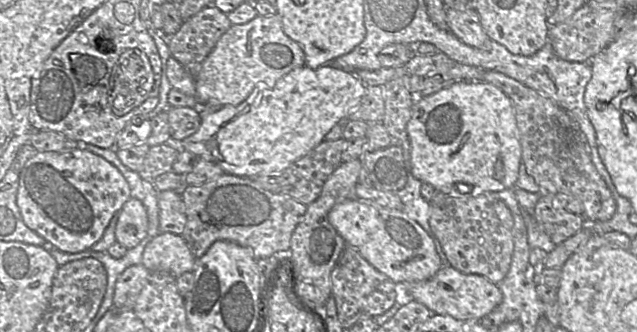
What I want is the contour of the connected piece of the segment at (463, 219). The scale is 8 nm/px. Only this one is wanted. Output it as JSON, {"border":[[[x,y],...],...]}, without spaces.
{"border":[[[483,193],[471,197],[447,196],[442,204],[432,204],[429,224],[437,237],[450,266],[464,274],[476,274],[497,284],[507,275],[513,250],[514,241],[511,229],[504,227],[495,213],[493,202]]]}

